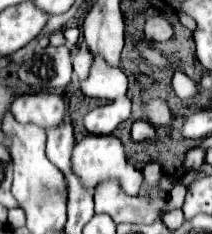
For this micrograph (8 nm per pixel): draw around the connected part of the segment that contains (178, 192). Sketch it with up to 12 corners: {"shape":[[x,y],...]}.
{"shape":[[178,186],[168,194],[168,210],[182,208],[186,186]]}

